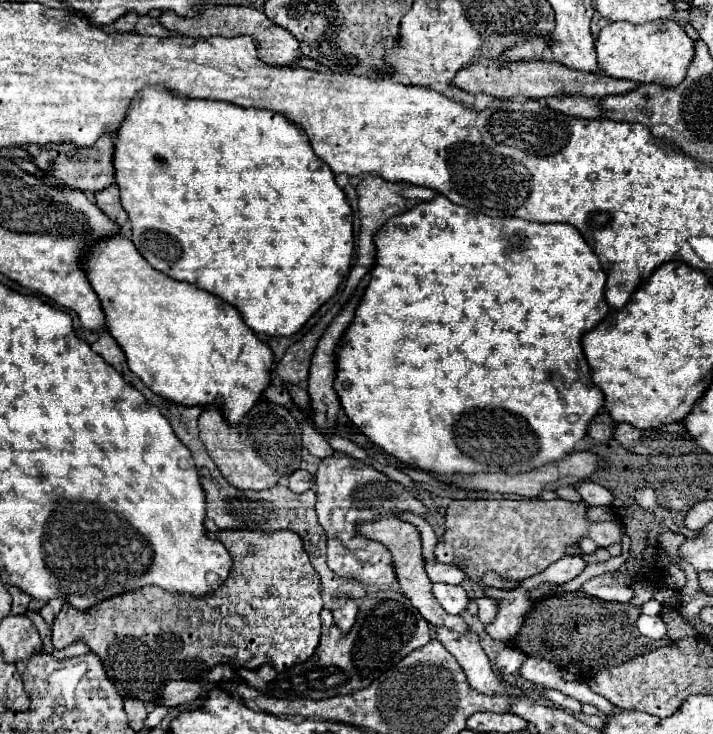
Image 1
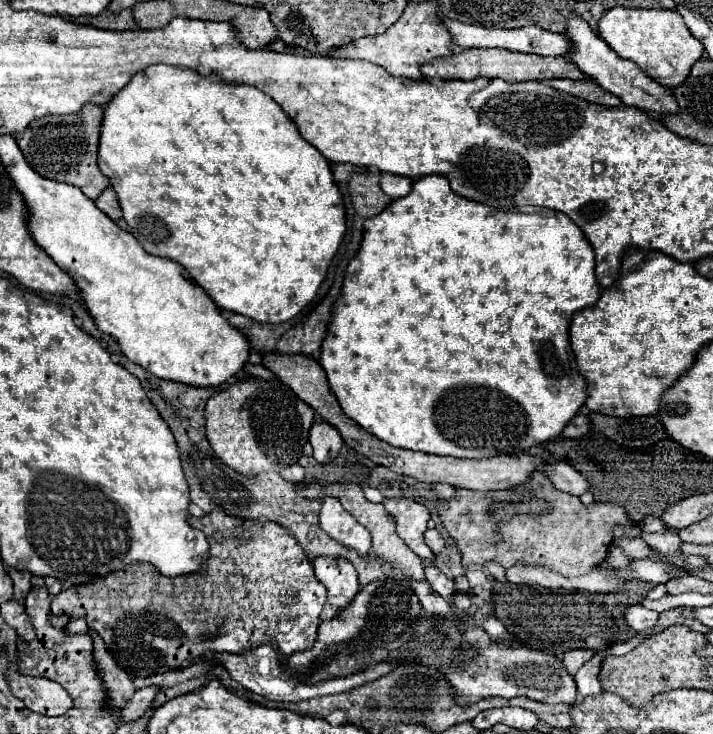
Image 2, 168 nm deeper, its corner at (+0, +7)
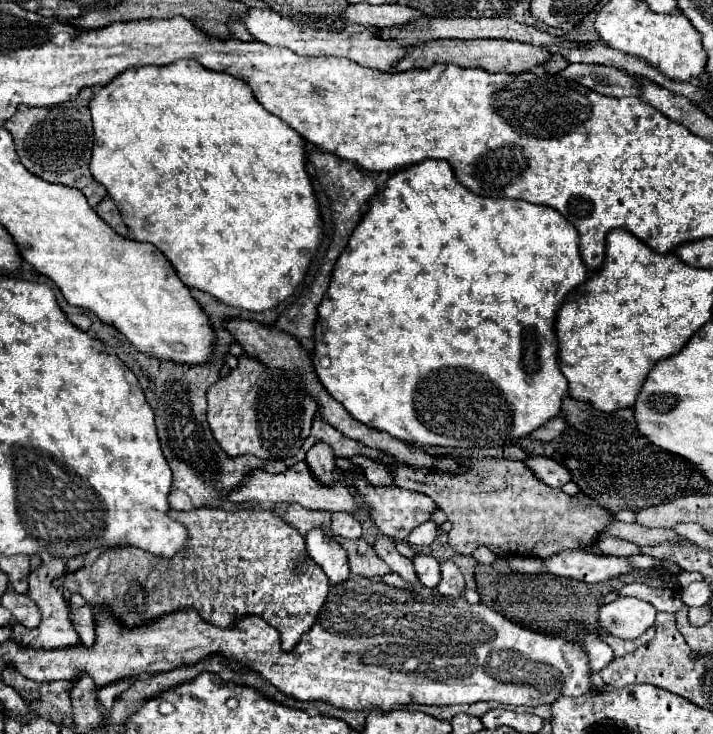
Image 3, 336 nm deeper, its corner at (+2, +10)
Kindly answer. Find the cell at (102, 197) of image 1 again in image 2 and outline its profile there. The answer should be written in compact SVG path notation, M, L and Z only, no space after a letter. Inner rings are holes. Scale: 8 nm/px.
M108 187L108 189L96 199L96 207L98 207L100 211L104 211L120 229L128 229L128 225L126 225L124 219L122 219L122 209L120 209L120 205L118 205L118 199L116 199L116 193L114 193L112 187Z

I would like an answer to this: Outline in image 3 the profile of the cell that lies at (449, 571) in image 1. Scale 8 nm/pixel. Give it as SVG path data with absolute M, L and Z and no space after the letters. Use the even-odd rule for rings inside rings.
M354 478L354 484L358 492L364 496L364 508L370 510L374 524L382 530L382 534L394 540L408 540L410 532L416 526L430 520L430 514L436 510L436 504L420 492L410 492L398 486L370 486L364 478Z

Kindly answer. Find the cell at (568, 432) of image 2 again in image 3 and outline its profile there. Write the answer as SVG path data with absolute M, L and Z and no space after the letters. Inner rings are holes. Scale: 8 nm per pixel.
M556 416L556 418L548 420L544 426L540 426L538 430L534 430L530 436L534 440L552 440L552 438L560 436L564 430L566 430L566 420L562 420L560 416Z

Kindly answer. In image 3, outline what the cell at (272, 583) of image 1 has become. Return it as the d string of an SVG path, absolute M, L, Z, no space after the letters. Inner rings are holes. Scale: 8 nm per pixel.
M194 508L190 512L170 510L170 518L188 528L190 540L182 554L164 560L154 558L154 554L146 554L138 548L108 550L96 558L92 568L88 566L66 574L54 580L54 586L84 596L86 604L92 604L94 610L106 608L112 618L124 628L146 626L150 622L156 622L164 614L186 608L196 610L206 622L216 624L220 628L234 628L234 622L244 616L260 616L280 632L282 650L290 652L300 642L300 638L314 626L316 616L322 604L326 602L330 584L322 568L314 560L310 560L304 538L278 514L260 508L240 512L226 512L222 508Z

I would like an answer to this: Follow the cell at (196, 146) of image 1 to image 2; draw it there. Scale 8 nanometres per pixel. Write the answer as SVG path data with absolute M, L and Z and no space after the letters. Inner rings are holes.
M150 65L148 69L138 71L132 81L104 107L98 167L104 175L108 175L110 185L118 195L130 233L142 243L148 253L180 263L218 307L246 315L260 323L288 321L314 299L318 287L326 277L326 269L346 233L342 195L334 185L328 161L316 147L308 145L308 141L300 137L296 125L288 119L280 105L276 105L266 93L252 89L250 85L224 85L224 81L216 81L216 77L200 77L196 69Z

